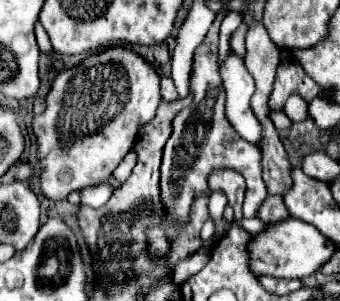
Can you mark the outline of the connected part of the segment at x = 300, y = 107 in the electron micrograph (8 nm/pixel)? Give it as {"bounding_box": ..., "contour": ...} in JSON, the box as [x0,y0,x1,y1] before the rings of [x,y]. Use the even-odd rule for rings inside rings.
{"bounding_box":[284,94,308,122],"contour":[[[294,94],[292,98],[288,98],[284,112],[292,122],[302,122],[308,118],[308,104],[298,94]]]}

